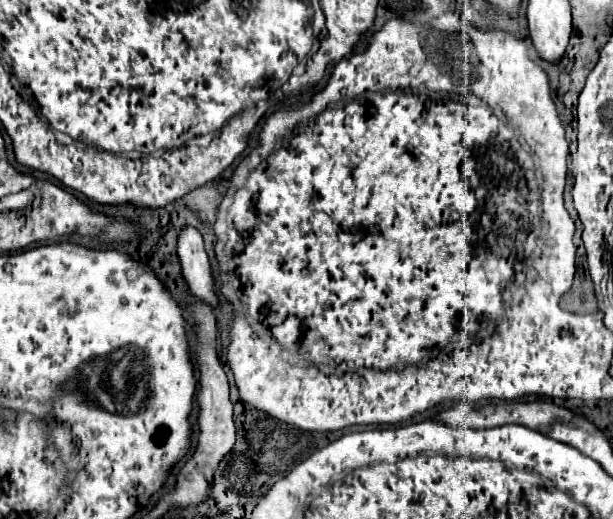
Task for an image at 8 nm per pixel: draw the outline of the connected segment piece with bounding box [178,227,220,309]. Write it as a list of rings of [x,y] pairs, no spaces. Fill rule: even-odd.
[[[194,227],[182,229],[178,237],[178,257],[182,263],[182,275],[198,299],[208,303],[212,309],[218,309],[220,299],[214,291],[214,275],[204,251],[202,235]]]

